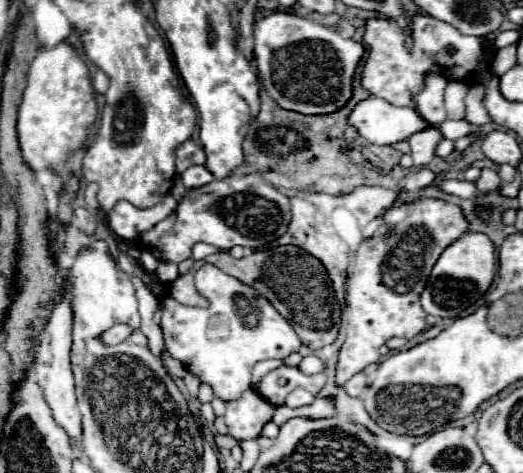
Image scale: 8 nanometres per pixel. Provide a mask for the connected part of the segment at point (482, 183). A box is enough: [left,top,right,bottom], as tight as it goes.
[475,169,501,193]

